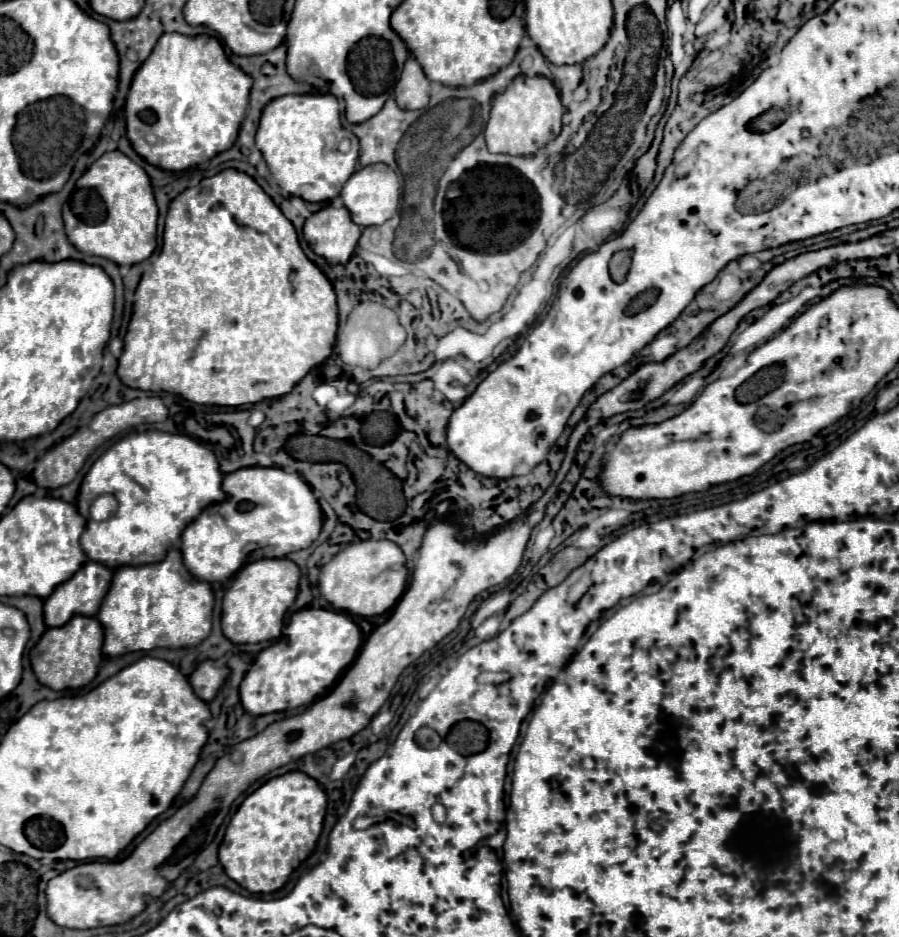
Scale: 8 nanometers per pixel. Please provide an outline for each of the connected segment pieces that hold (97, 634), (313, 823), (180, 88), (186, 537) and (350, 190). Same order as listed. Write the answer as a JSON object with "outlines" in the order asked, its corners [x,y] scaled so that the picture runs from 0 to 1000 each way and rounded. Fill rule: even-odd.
{"outlines":[[[[81,657],[72,668],[52,670],[52,674],[32,696],[34,711],[41,726],[48,732],[55,732],[59,736],[92,734],[108,719],[108,713],[115,704],[112,689],[115,689],[115,668],[110,666],[110,662],[103,657]]],[[[319,824],[297,832],[270,854],[253,882],[248,901],[244,903],[244,920],[253,935],[277,952],[310,950],[321,933],[350,907],[362,864],[362,843],[339,824]]],[[[181,36],[141,98],[141,147],[155,166],[179,181],[195,184],[235,171],[261,154],[279,90],[279,81],[257,68],[239,38]]],[[[290,497],[268,499],[250,508],[248,525],[257,531],[235,538],[201,572],[204,600],[219,619],[253,621],[275,600],[315,596],[321,589],[344,585],[357,568],[359,546],[344,517],[330,504]],[[259,536],[279,536],[279,544],[266,544],[266,538]],[[237,544],[244,546],[235,549]],[[248,544],[257,544],[259,553],[246,549]]],[[[413,175],[406,177],[402,181],[397,181],[382,199],[379,203],[379,211],[382,218],[386,220],[386,224],[390,226],[390,233],[395,235],[395,239],[399,241],[417,241],[417,239],[426,239],[433,233],[437,233],[442,228],[444,222],[444,213],[446,213],[446,201],[444,201],[444,190],[439,186],[437,179],[433,179],[430,175]]]]}

